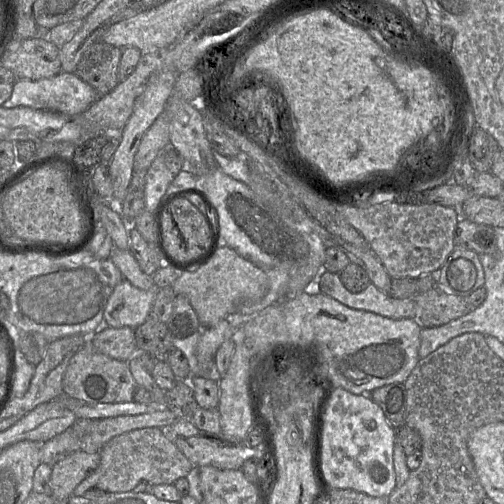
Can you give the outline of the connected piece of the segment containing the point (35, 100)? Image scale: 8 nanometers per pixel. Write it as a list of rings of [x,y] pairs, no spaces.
[[[61,72],[53,77],[38,80],[17,79],[13,83],[13,91],[10,98],[2,106],[5,108],[26,106],[72,116],[86,111],[98,98],[96,90],[74,72]]]

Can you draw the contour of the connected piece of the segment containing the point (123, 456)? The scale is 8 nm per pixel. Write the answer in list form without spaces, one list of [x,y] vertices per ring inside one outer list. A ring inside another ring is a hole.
[[[147,427],[131,430],[109,440],[99,451],[99,466],[82,480],[73,491],[75,496],[101,490],[104,492],[130,492],[142,481],[151,485],[174,484],[179,478],[185,478],[194,466],[178,447],[164,435],[159,427]]]

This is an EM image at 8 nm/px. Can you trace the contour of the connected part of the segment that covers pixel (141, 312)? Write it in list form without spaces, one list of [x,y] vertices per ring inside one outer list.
[[[123,279],[111,293],[104,310],[104,325],[137,328],[150,315],[157,289],[143,290]]]

